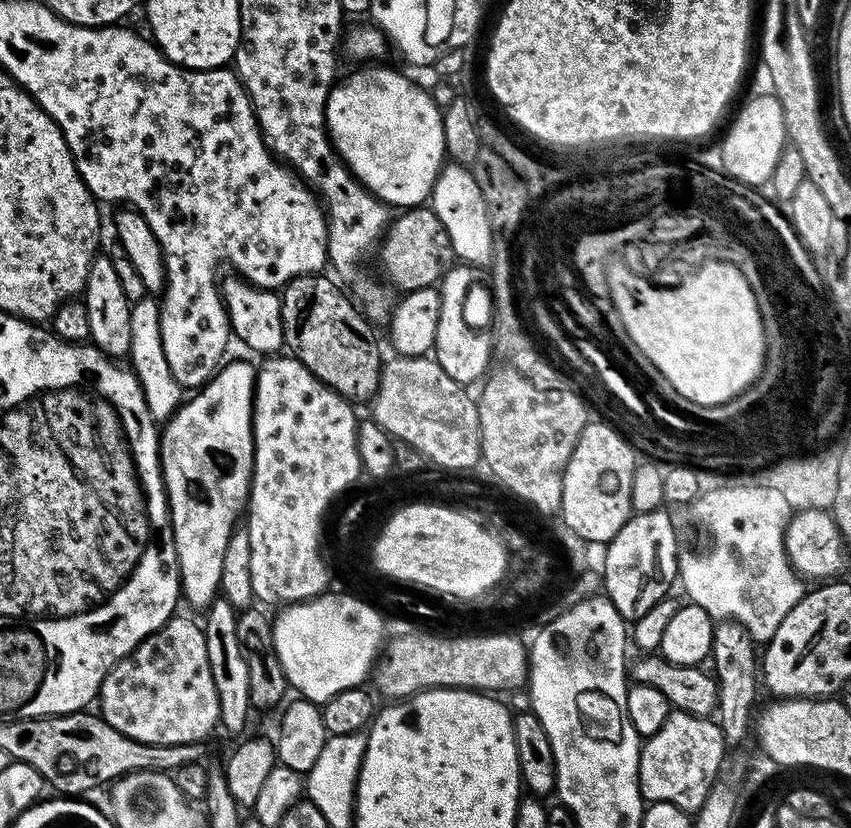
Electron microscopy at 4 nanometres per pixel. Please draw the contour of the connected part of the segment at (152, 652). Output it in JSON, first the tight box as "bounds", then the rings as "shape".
{"bounds":[98,616,220,746],"shape":[[[176,616],[173,620],[165,619],[159,630],[151,632],[130,655],[122,657],[106,674],[106,678],[100,687],[99,704],[98,712],[99,715],[103,716],[105,722],[110,726],[114,726],[114,730],[118,730],[118,734],[122,734],[131,740],[137,740],[143,744],[165,744],[166,746],[198,744],[207,741],[207,736],[220,724],[220,707],[218,706],[218,690],[214,690],[214,674],[210,674],[210,658],[206,654],[206,638],[204,637],[203,627],[197,621],[195,624],[194,621],[187,620],[184,616]]]}

